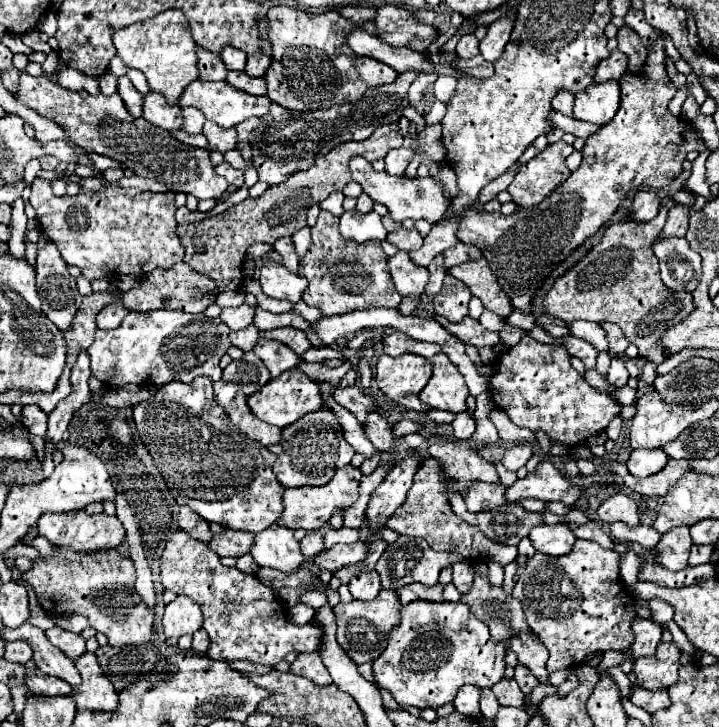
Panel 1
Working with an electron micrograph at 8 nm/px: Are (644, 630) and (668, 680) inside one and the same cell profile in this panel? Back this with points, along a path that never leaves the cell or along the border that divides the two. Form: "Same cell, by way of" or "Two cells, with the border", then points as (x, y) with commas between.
Two cells, with the border (633, 662), (636, 662), (639, 658), (654, 656), (657, 651), (657, 646), (662, 641)

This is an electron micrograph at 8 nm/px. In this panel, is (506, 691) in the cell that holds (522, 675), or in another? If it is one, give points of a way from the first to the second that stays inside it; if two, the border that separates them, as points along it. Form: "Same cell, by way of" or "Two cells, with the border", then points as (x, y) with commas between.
Two cells, with the border (514, 679), (515, 682), (517, 682), (517, 684), (519, 685), (519, 688), (521, 689), (523, 696), (527, 698)

